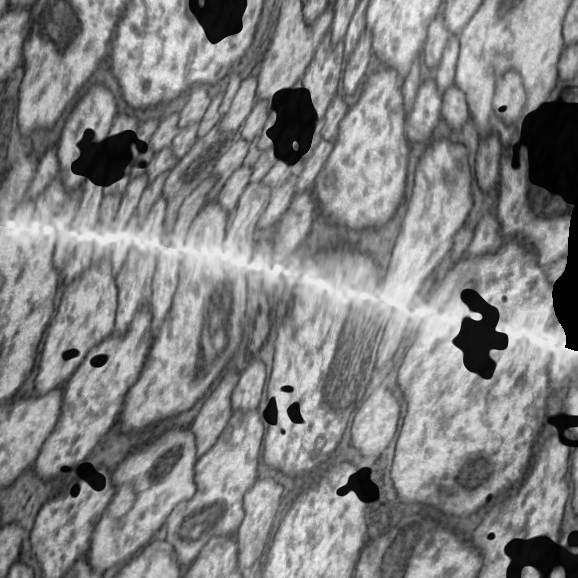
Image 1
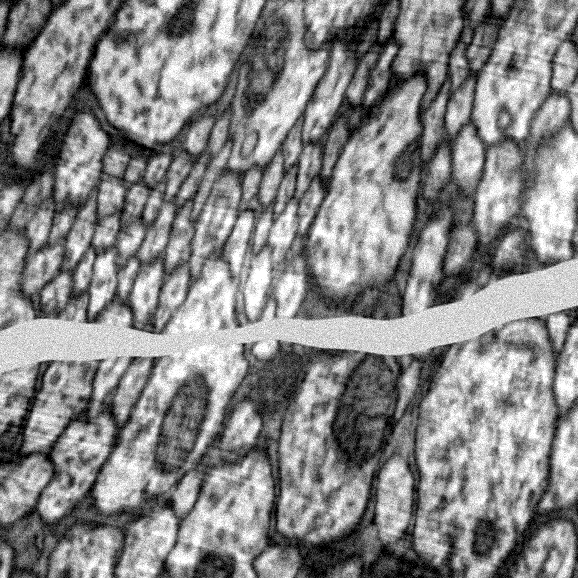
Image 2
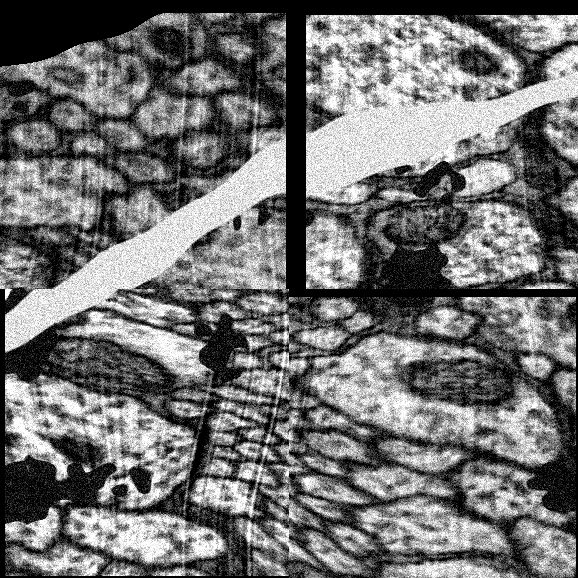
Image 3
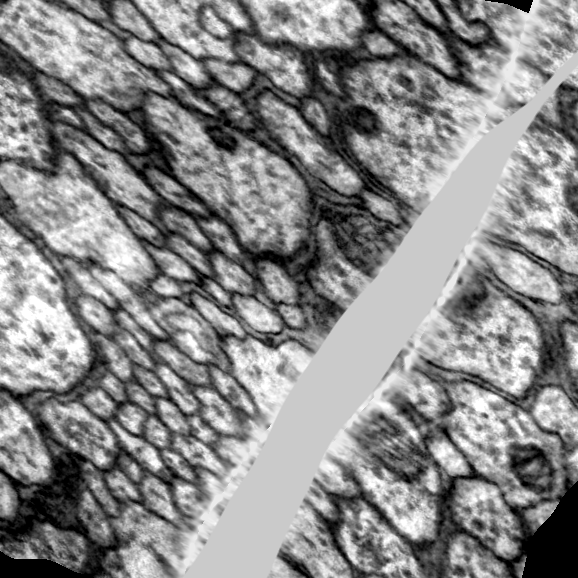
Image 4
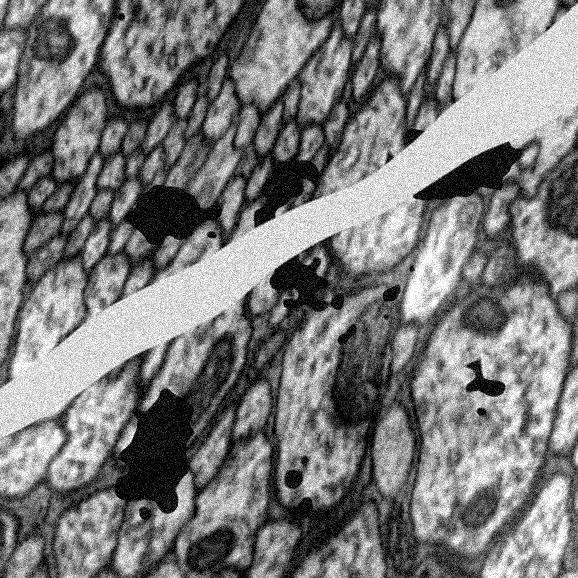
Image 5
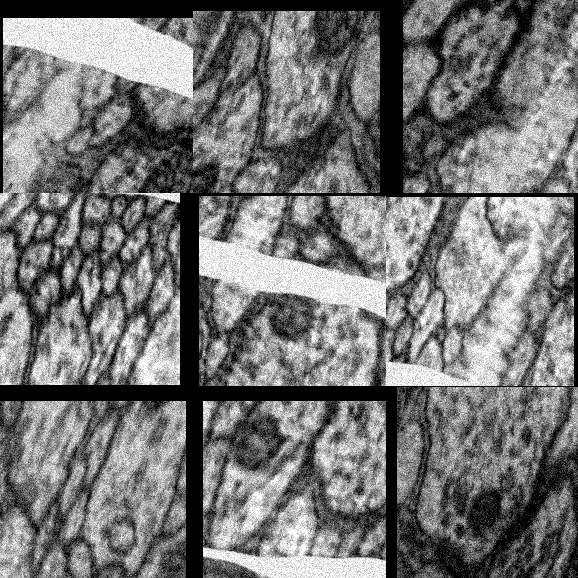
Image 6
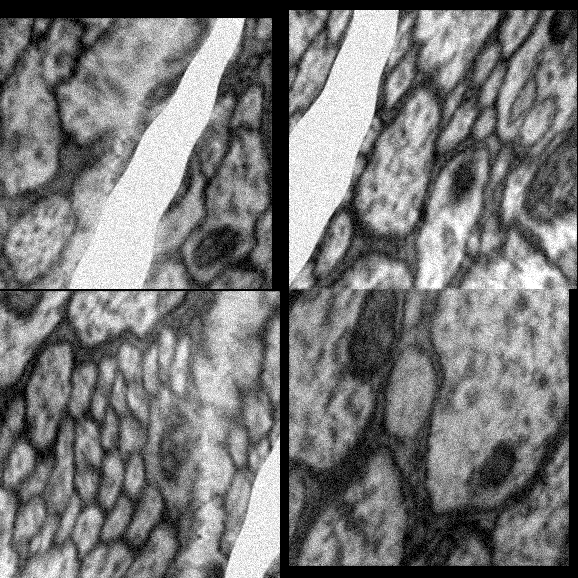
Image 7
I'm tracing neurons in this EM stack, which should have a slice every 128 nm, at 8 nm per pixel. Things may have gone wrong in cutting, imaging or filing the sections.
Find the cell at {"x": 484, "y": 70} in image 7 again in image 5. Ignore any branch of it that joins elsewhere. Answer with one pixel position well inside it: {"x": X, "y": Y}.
{"x": 442, "y": 43}

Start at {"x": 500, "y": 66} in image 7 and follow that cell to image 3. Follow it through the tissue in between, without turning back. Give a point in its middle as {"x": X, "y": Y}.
{"x": 122, "y": 135}

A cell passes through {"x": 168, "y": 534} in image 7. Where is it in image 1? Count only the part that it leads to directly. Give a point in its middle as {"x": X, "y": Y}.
{"x": 166, "y": 280}

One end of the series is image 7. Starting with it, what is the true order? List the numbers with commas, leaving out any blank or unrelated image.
7, 1, 5, 6, 4, 2, 3

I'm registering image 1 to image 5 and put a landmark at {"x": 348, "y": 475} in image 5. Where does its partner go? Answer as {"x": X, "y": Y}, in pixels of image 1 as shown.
{"x": 331, "y": 455}

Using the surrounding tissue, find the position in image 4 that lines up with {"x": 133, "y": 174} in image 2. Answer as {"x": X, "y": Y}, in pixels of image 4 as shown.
{"x": 127, "y": 395}

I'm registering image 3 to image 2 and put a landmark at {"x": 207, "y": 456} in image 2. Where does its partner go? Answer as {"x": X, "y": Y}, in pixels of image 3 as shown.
{"x": 472, "y": 353}

